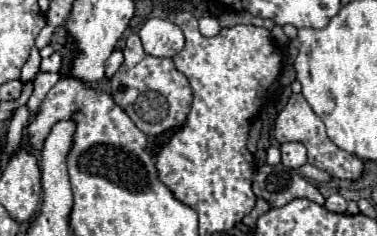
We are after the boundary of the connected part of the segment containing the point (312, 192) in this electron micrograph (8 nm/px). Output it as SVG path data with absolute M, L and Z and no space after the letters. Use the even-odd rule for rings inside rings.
M282 165L258 167L252 189L254 189L256 197L266 199L270 203L270 207L282 207L298 197L324 205L324 197L310 181L306 181L292 169L284 169Z

